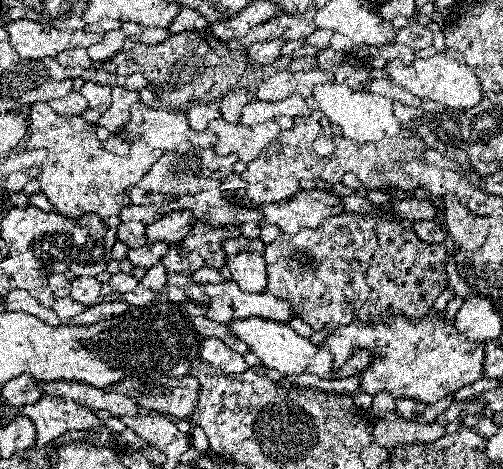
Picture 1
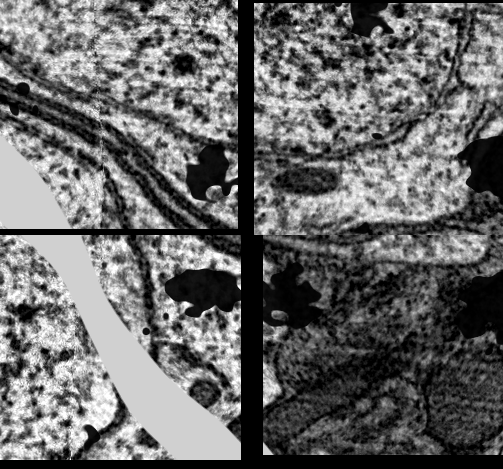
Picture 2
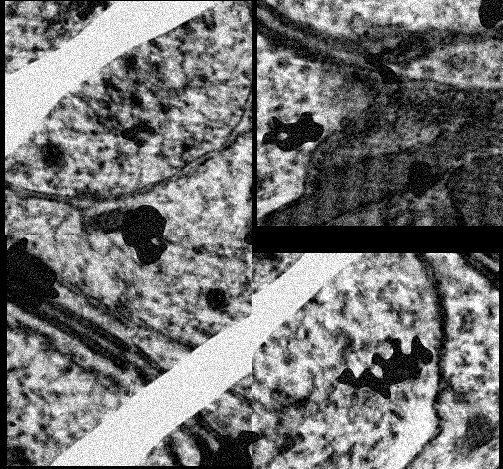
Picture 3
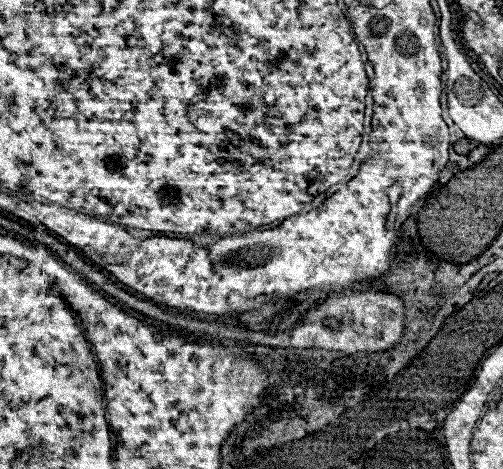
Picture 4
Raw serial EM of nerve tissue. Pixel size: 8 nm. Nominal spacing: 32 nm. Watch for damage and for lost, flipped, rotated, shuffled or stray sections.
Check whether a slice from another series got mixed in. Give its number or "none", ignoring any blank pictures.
1

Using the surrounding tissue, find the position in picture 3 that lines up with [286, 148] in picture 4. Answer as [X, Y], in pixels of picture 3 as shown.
[166, 113]

